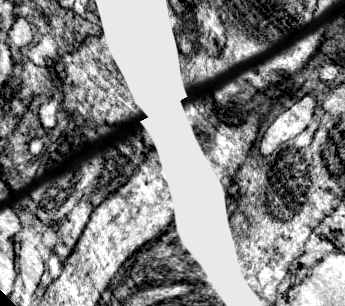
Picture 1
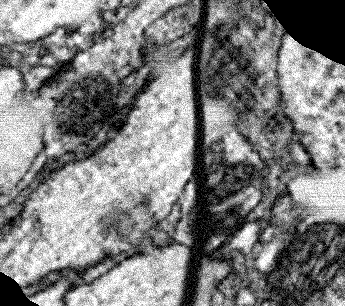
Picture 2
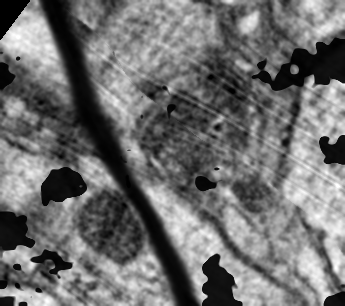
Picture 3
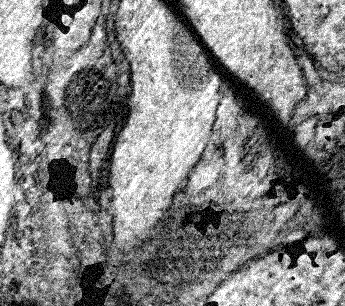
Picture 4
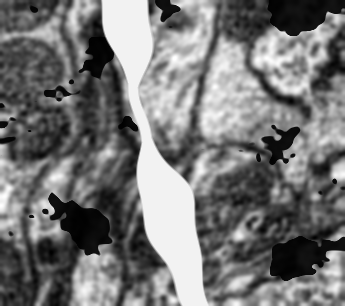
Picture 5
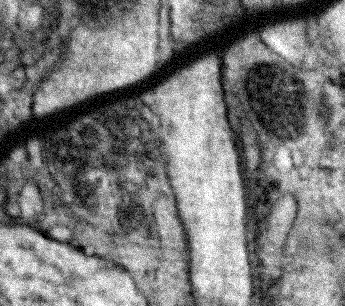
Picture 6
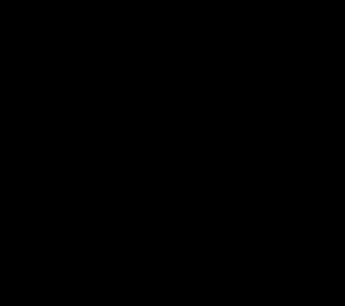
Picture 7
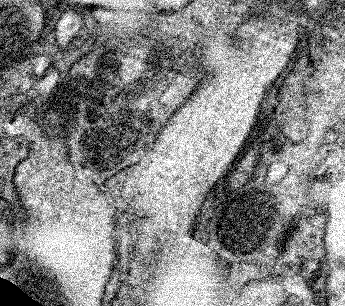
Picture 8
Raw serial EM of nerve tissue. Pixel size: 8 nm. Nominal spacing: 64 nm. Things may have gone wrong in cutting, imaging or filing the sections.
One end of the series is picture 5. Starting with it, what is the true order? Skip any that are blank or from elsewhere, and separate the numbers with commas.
5, 1, 3, 6, 8, 2, 4

